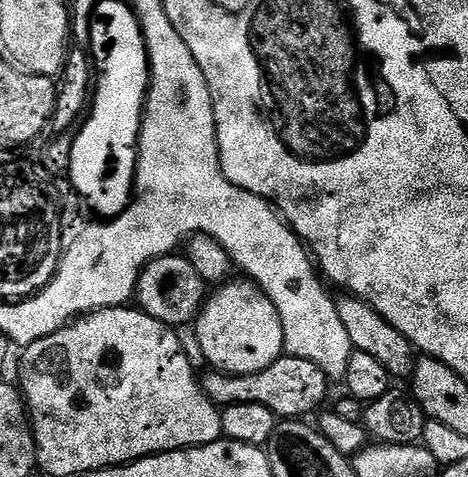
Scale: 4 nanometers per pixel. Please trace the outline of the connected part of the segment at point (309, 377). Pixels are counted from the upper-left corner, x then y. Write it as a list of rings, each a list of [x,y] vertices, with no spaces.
[[[282,354],[270,368],[259,370],[255,374],[232,377],[216,370],[206,371],[205,374],[205,394],[214,404],[224,406],[239,402],[255,402],[259,406],[270,408],[278,418],[305,418],[308,417],[308,412],[316,413],[322,407],[320,404],[324,402],[325,395],[331,387],[329,377],[323,374],[319,366],[315,366],[315,362],[307,362],[307,358],[288,354]]]

